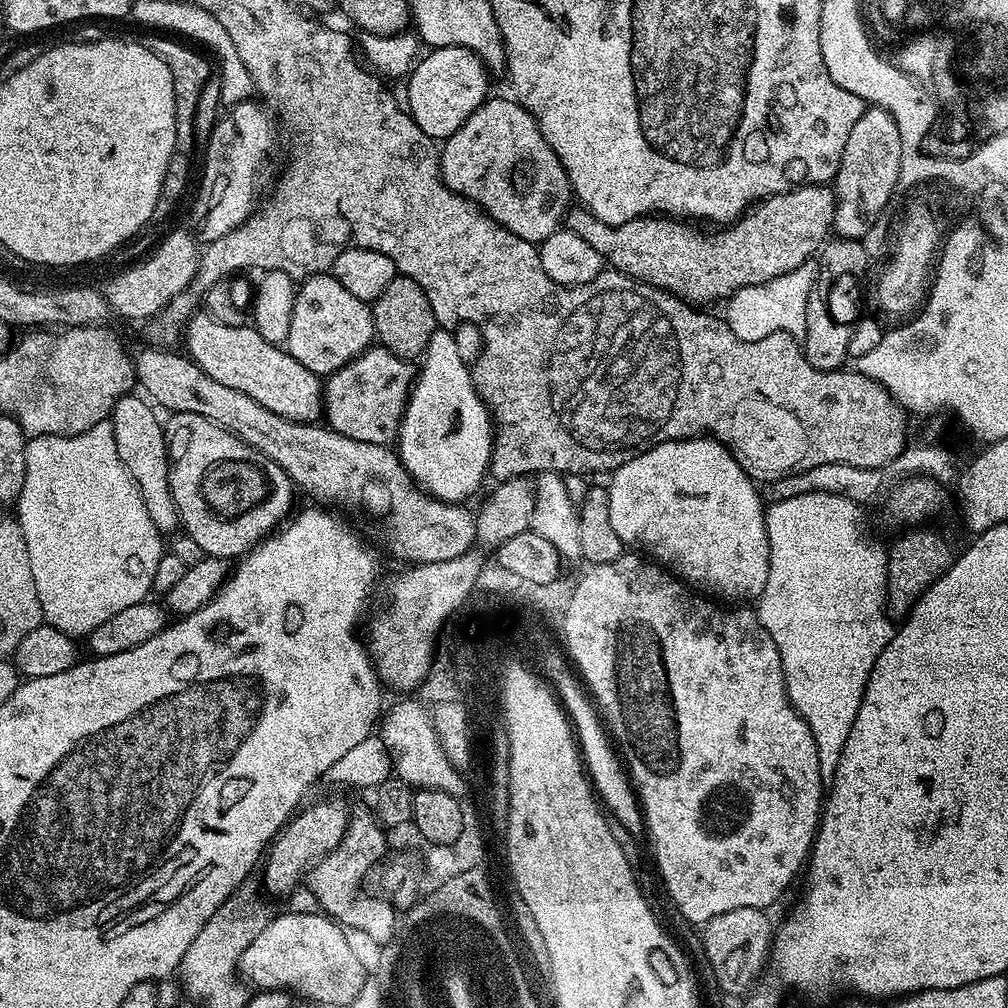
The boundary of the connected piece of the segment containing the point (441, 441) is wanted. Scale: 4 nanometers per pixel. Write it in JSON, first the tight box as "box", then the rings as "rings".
{"box":[398,330,494,504],"rings":[[[438,330],[428,343],[428,350],[419,365],[421,368],[415,373],[412,390],[408,393],[408,405],[400,423],[398,455],[404,469],[429,496],[447,500],[449,504],[460,504],[467,496],[474,495],[484,475],[489,475],[494,425],[492,413],[484,405],[484,399],[476,393],[469,365],[464,365],[463,358],[456,356],[456,340],[452,335],[451,331]]]}

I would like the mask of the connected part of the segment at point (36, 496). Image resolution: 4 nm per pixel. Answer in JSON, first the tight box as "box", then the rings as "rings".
{"box":[14,419,166,638],"rings":[[[111,419],[98,422],[98,426],[90,426],[77,436],[34,436],[26,446],[26,482],[22,486],[22,494],[14,505],[15,515],[22,526],[22,534],[26,538],[26,554],[30,554],[30,570],[34,574],[34,586],[38,590],[38,602],[42,606],[43,623],[62,630],[73,638],[87,637],[88,633],[106,622],[113,614],[126,610],[126,606],[143,604],[149,599],[154,582],[154,569],[158,567],[161,556],[166,551],[162,541],[162,533],[150,522],[150,514],[146,514],[146,506],[138,494],[138,486],[130,478],[126,466],[122,466],[122,458],[116,453],[114,430]]]}

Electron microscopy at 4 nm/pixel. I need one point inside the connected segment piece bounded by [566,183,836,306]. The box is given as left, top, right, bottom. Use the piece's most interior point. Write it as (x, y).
(783, 232)

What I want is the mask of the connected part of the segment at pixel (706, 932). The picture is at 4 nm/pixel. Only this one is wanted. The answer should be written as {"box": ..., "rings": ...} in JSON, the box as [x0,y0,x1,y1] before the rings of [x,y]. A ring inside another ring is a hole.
{"box":[702,908,774,998],"rings":[[[762,908],[726,910],[726,914],[718,914],[702,926],[705,956],[712,957],[720,980],[726,988],[732,989],[735,998],[743,997],[757,987],[756,979],[769,963],[774,923],[768,915]]]}

